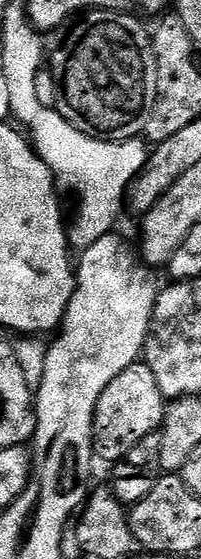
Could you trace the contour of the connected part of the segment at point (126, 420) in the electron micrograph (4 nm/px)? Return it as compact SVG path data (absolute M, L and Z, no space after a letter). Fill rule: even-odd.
M138 361L123 369L103 389L103 393L97 396L95 413L91 420L91 451L94 456L98 455L105 463L116 465L128 456L133 448L138 447L147 436L154 434L160 428L161 422L165 419L165 408L167 400L165 394L159 389L151 369L145 366L144 362Z

